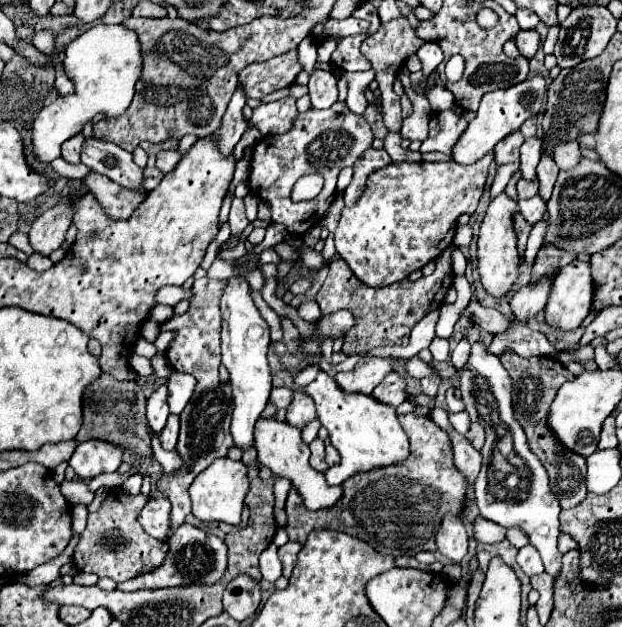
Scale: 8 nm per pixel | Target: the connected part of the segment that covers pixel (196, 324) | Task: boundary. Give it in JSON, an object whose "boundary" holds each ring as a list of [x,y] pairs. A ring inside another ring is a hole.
{"boundary":[[[208,277],[196,279],[192,285],[192,299],[190,307],[182,315],[174,315],[170,321],[160,325],[160,331],[174,331],[174,339],[166,349],[166,357],[176,371],[186,371],[196,377],[196,389],[186,405],[186,409],[180,413],[180,439],[176,449],[180,451],[184,465],[172,473],[162,475],[158,487],[160,491],[170,499],[172,513],[170,513],[170,535],[174,535],[174,529],[184,523],[184,517],[190,513],[190,495],[188,487],[192,485],[194,477],[208,467],[214,459],[224,457],[226,449],[234,445],[228,425],[228,413],[232,413],[232,395],[228,393],[228,383],[220,383],[218,367],[220,367],[220,297],[222,297],[224,281],[214,281]]]}

